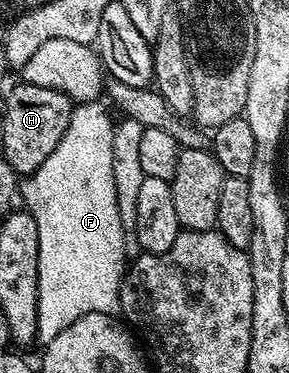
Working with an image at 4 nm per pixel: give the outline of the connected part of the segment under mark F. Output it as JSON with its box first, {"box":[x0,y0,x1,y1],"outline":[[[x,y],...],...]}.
{"box":[19,101,126,344],"outline":[[[103,101],[81,102],[73,109],[70,116],[70,124],[66,128],[66,132],[62,136],[62,140],[58,144],[58,148],[54,148],[54,152],[50,152],[50,156],[46,156],[46,160],[42,160],[42,164],[33,174],[27,175],[21,181],[19,197],[22,199],[23,205],[28,213],[36,217],[38,224],[38,312],[36,316],[36,329],[38,338],[41,343],[47,344],[50,340],[54,340],[54,336],[58,336],[58,332],[62,332],[70,324],[74,324],[74,320],[78,320],[87,314],[107,314],[115,315],[120,308],[120,284],[124,281],[126,273],[126,257],[123,248],[123,226],[119,220],[118,201],[115,196],[114,173],[113,173],[113,139],[114,139],[114,119],[108,115],[109,107],[103,106]]]}

